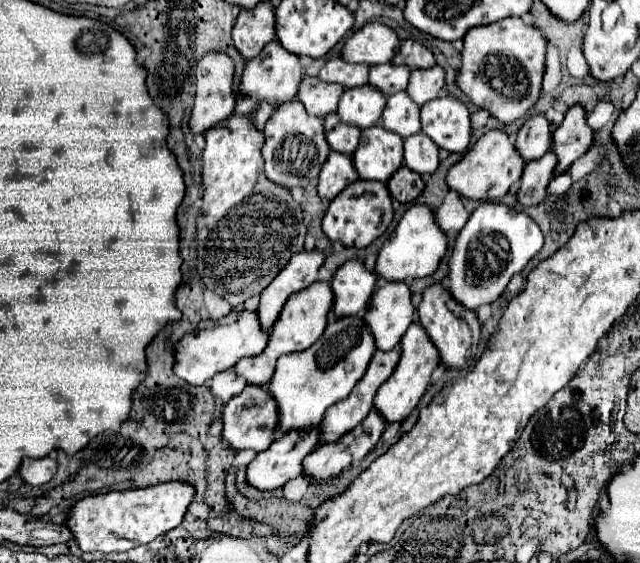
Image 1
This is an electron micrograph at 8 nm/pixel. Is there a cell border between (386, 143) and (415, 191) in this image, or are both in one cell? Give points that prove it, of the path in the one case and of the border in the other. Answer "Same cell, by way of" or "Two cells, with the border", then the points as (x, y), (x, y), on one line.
Two cells, with the border (386, 184), (389, 182), (389, 179), (395, 174), (395, 171), (398, 171), (399, 167), (402, 167), (402, 164), (404, 164)

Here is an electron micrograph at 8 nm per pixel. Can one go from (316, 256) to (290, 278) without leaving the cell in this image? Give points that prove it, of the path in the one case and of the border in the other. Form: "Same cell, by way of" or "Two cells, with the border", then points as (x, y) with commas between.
Same cell, by way of (290, 271)

